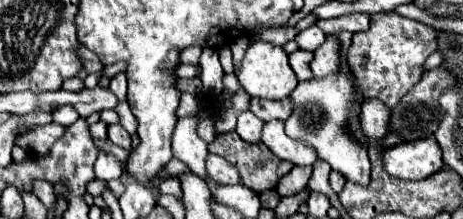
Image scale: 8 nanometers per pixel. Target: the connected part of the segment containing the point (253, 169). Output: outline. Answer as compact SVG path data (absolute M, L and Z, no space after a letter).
M236 131L216 135L216 139L208 145L208 151L232 163L240 171L242 183L256 193L274 189L280 177L294 167L294 163L278 159L266 145L246 143Z

